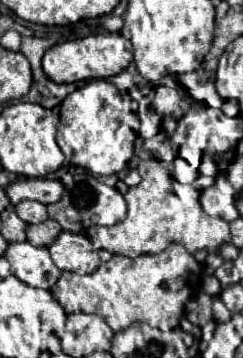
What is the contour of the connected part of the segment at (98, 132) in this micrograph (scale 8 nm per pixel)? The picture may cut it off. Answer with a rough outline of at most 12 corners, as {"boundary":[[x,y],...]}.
{"boundary":[[89,81],[61,103],[73,165],[113,175],[133,157],[139,117]]}

